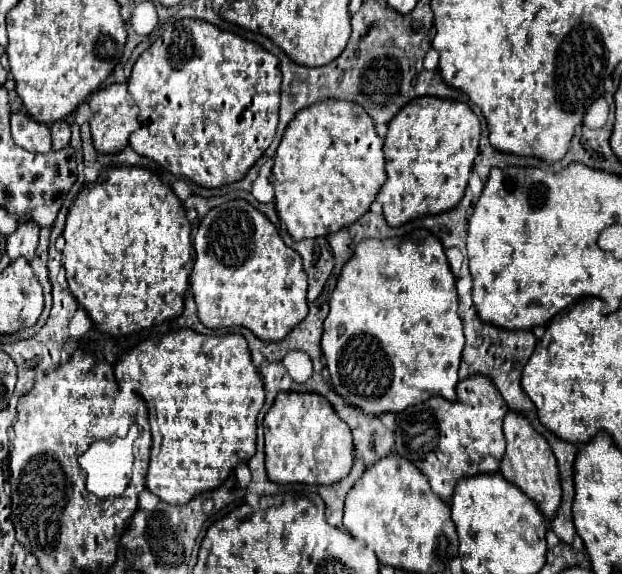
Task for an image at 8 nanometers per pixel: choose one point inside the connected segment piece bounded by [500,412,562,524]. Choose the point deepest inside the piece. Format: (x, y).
(529, 464)

